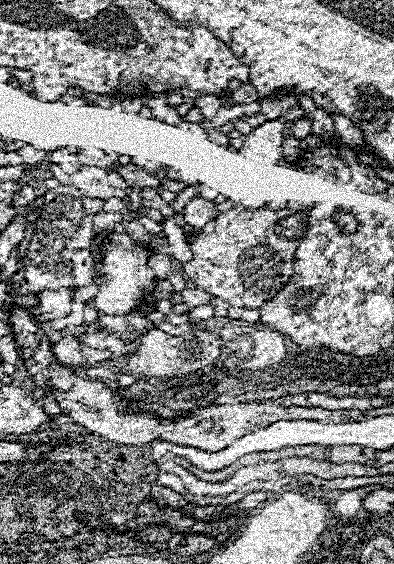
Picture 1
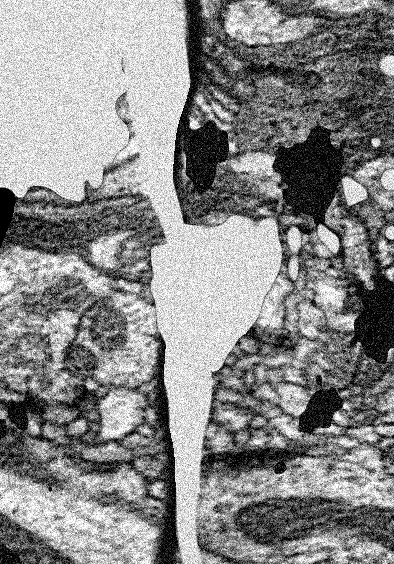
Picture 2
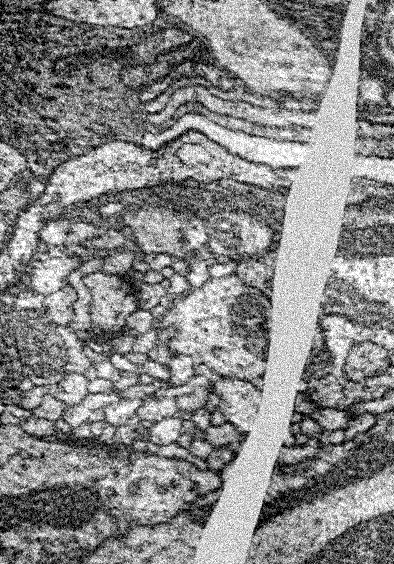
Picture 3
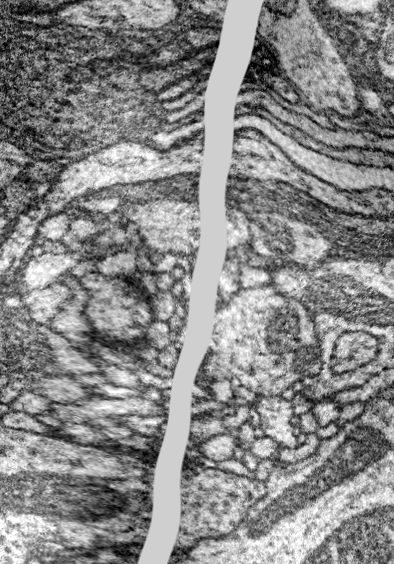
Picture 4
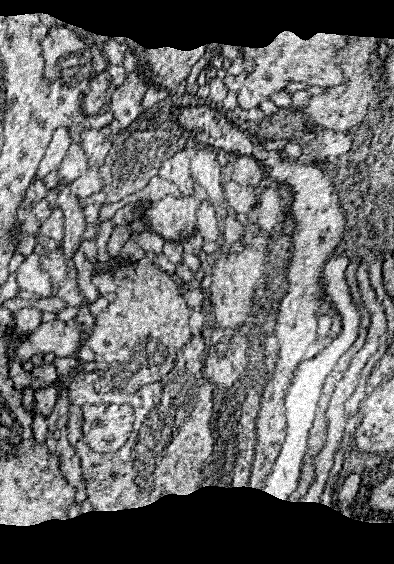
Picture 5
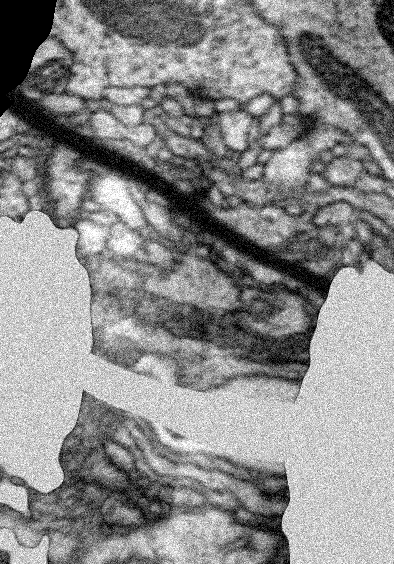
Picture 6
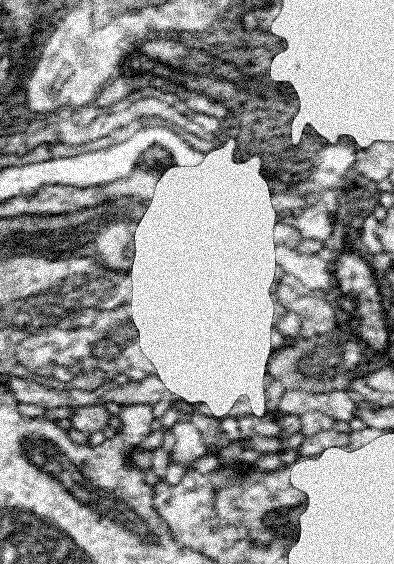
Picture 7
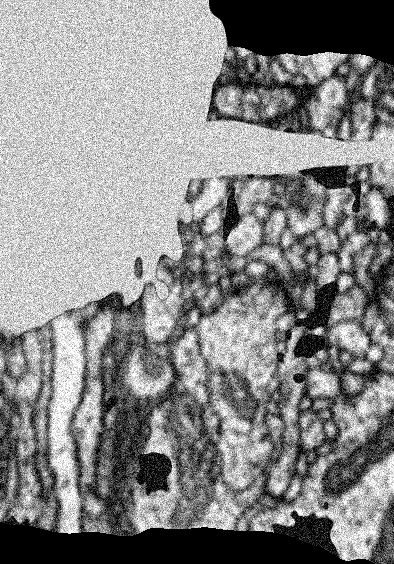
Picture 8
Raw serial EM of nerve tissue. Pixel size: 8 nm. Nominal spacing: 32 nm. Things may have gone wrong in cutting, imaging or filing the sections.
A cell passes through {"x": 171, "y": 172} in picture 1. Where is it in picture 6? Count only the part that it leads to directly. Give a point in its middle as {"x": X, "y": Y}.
{"x": 212, "y": 137}

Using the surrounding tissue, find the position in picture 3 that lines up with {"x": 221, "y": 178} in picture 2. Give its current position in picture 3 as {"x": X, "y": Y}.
{"x": 159, "y": 171}

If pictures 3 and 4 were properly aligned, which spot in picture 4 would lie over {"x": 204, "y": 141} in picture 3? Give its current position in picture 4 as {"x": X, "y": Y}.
{"x": 263, "y": 140}

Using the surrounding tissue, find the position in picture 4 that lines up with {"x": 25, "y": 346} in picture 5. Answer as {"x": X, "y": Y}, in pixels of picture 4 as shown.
{"x": 287, "y": 445}

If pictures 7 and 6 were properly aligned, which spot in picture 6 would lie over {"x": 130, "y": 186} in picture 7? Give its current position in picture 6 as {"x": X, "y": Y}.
{"x": 243, "y": 363}

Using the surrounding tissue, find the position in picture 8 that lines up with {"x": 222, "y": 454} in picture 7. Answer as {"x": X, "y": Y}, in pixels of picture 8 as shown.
{"x": 365, "y": 297}

